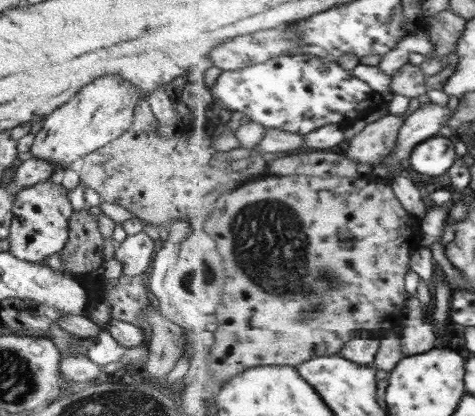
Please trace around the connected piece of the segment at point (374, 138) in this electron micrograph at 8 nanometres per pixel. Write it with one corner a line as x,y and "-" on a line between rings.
389,114
368,124
348,142
346,155
357,163
366,164
369,169
382,164
397,146
397,138
404,123
404,116

